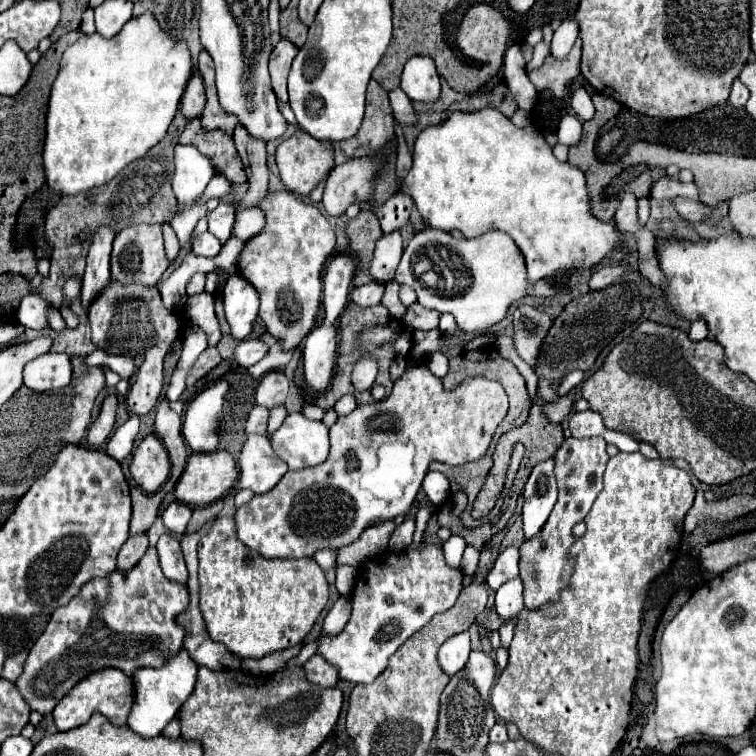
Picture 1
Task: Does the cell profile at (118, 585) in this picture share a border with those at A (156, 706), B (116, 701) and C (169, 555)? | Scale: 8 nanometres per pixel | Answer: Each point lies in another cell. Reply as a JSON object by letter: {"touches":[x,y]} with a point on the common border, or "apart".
{"A":{"touches":[156,666]},"B":{"touches":[85,677]},"C":{"touches":[164,573]}}

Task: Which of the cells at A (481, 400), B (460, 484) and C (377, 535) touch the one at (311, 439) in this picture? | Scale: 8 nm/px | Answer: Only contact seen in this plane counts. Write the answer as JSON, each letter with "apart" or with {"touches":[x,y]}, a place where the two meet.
{"A":{"touches":[319,463]},"B":"apart","C":"apart"}

